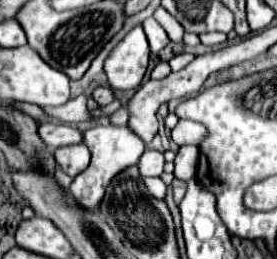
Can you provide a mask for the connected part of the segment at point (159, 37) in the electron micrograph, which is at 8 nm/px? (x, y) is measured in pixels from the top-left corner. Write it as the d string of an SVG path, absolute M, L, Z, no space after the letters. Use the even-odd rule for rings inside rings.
M146 18L142 26L144 26L144 32L146 32L146 36L148 36L150 50L152 50L154 54L158 54L158 52L170 42L168 34L164 32L164 28L162 28L154 18Z

